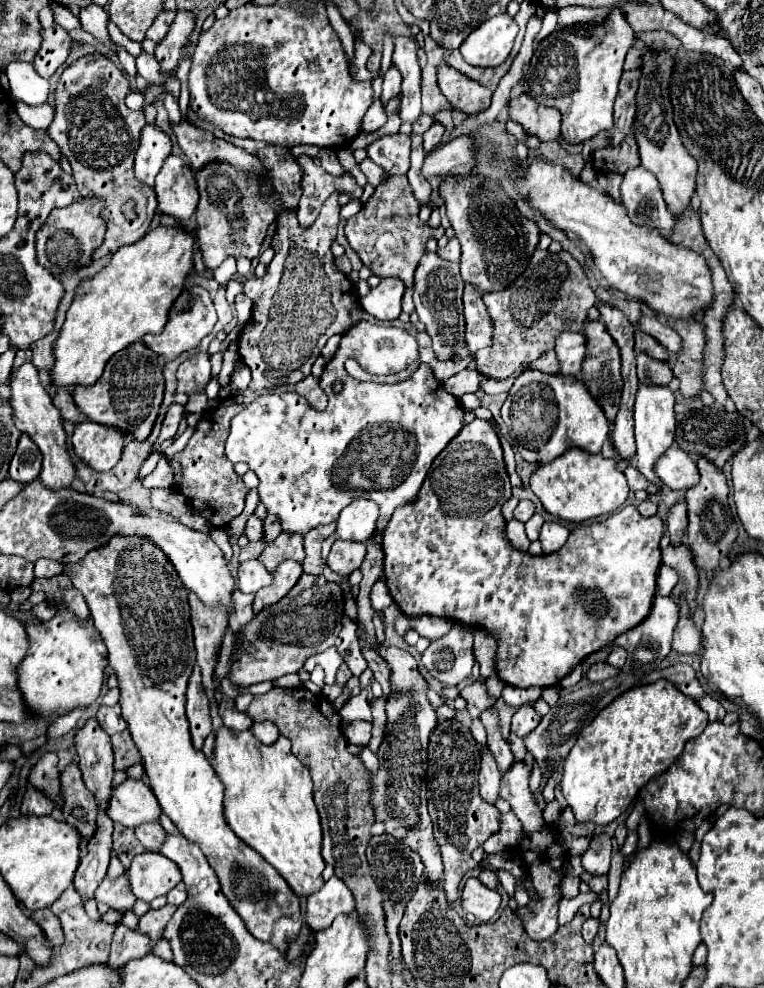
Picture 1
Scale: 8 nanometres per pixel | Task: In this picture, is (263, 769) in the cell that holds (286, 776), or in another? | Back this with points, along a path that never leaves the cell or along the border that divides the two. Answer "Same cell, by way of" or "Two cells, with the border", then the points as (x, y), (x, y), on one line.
Same cell, by way of (274, 776)

